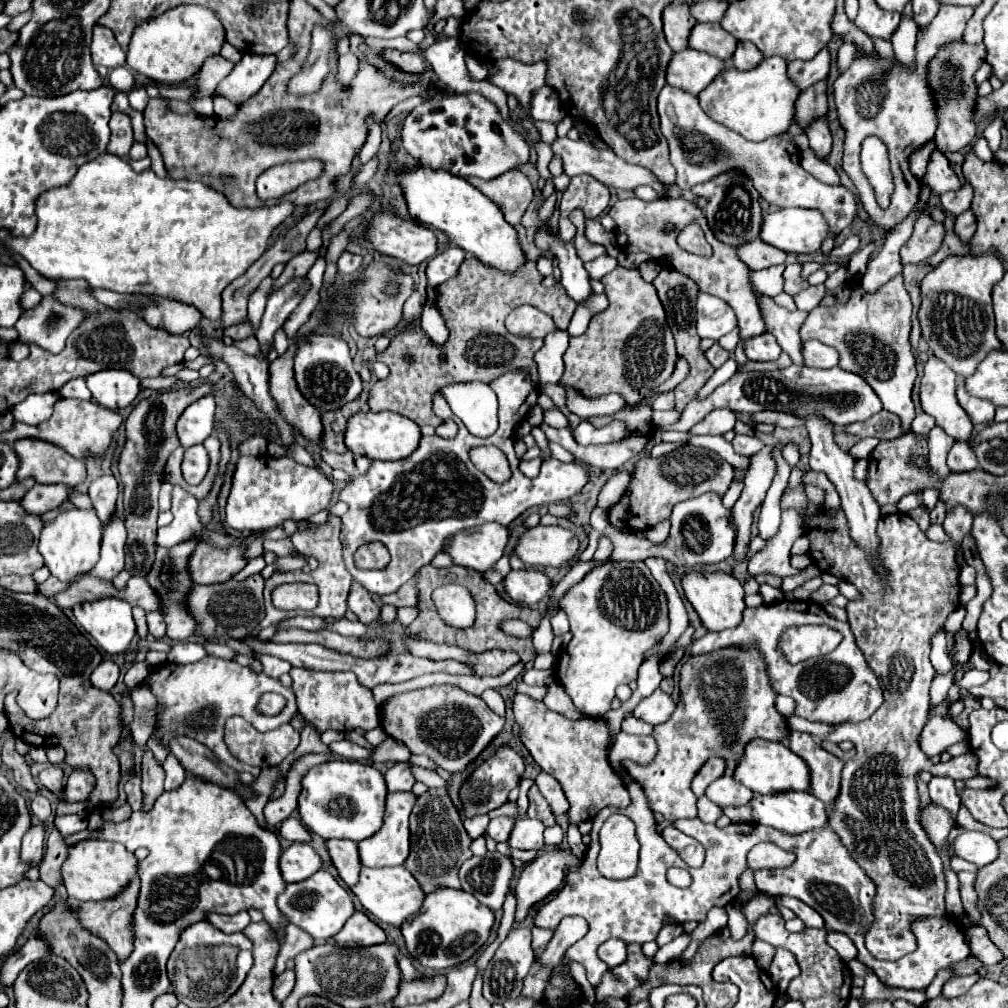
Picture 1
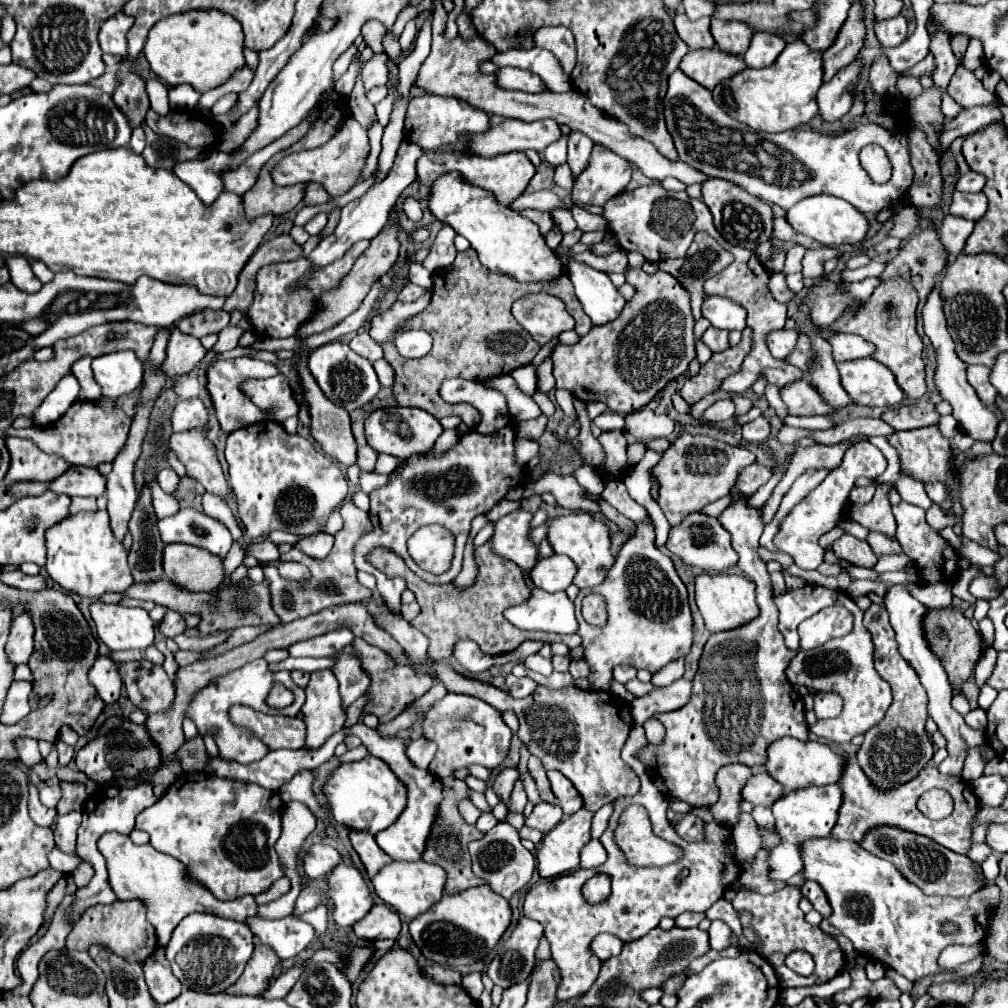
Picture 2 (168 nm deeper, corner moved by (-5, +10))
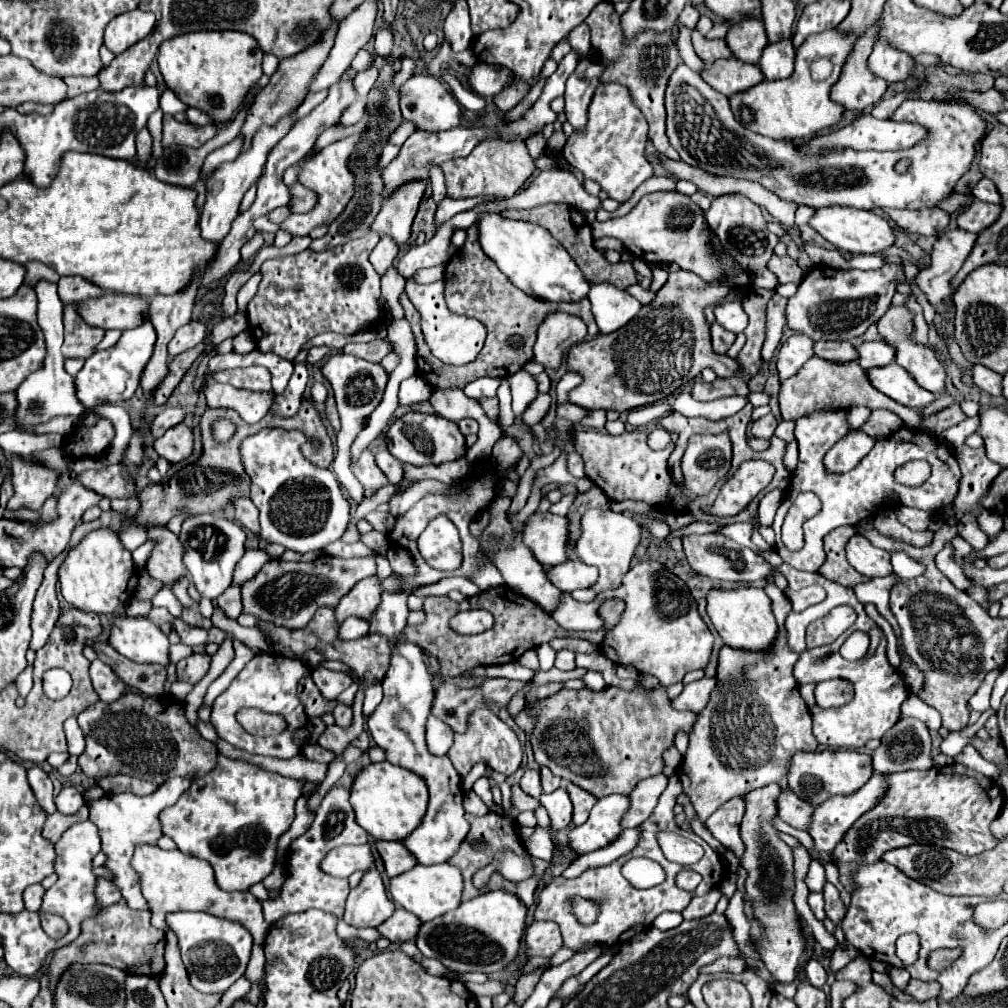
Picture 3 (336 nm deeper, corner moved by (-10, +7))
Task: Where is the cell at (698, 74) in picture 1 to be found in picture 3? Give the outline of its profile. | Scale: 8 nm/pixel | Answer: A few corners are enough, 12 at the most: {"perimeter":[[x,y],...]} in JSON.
{"perimeter":[[734,57],[716,61],[702,77],[726,97],[764,81],[758,65]]}

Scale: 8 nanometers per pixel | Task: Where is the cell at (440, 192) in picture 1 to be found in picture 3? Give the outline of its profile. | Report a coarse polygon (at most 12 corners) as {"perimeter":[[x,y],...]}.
{"perimeter":[[498,213],[484,253],[524,293],[576,303],[590,281],[544,227]]}

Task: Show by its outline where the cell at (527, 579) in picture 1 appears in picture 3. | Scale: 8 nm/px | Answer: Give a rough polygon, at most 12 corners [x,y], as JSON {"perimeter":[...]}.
{"perimeter":[[568,559],[548,571],[560,591],[588,589],[598,569]]}

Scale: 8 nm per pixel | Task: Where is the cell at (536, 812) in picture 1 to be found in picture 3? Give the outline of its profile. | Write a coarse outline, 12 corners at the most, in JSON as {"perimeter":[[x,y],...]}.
{"perimeter":[[548,767],[540,769],[544,793],[558,789],[562,779]]}

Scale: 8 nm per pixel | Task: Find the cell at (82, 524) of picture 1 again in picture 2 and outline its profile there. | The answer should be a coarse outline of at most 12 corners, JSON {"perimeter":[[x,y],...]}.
{"perimeter":[[105,510],[45,532],[45,570],[87,598],[133,584]]}

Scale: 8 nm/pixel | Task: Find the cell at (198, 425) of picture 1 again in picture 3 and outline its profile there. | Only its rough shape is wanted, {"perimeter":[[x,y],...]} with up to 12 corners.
{"perimeter":[[168,407],[148,425],[158,439],[166,429],[184,421],[184,409]]}

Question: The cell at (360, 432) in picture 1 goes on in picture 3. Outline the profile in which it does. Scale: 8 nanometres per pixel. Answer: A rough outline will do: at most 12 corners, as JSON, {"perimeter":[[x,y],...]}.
{"perimeter":[[406,413],[388,429],[402,463],[442,465],[466,455],[458,425]]}

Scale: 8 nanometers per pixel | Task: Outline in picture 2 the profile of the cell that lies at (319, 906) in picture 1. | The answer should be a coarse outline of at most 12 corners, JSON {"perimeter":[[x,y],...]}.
{"perimeter":[[359,870],[327,874],[333,922],[353,926],[373,906]]}

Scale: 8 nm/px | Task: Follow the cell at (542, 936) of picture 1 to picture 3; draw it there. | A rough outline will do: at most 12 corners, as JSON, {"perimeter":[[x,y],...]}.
{"perimeter":[[544,969],[521,976],[512,999],[522,1006]]}

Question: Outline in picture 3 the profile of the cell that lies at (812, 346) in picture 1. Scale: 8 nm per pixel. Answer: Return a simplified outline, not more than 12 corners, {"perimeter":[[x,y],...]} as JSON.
{"perimeter":[[886,341],[856,347],[866,369],[894,363],[896,349]]}

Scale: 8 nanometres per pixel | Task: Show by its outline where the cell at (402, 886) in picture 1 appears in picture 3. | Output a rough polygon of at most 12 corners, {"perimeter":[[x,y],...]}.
{"perimeter":[[450,863],[416,865],[390,881],[396,905],[430,921],[462,903]]}

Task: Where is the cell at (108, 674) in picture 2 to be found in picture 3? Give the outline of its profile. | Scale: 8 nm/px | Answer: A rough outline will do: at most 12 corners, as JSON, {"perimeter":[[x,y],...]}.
{"perimeter":[[98,659],[90,665],[94,689],[102,701],[116,701],[124,681]]}

